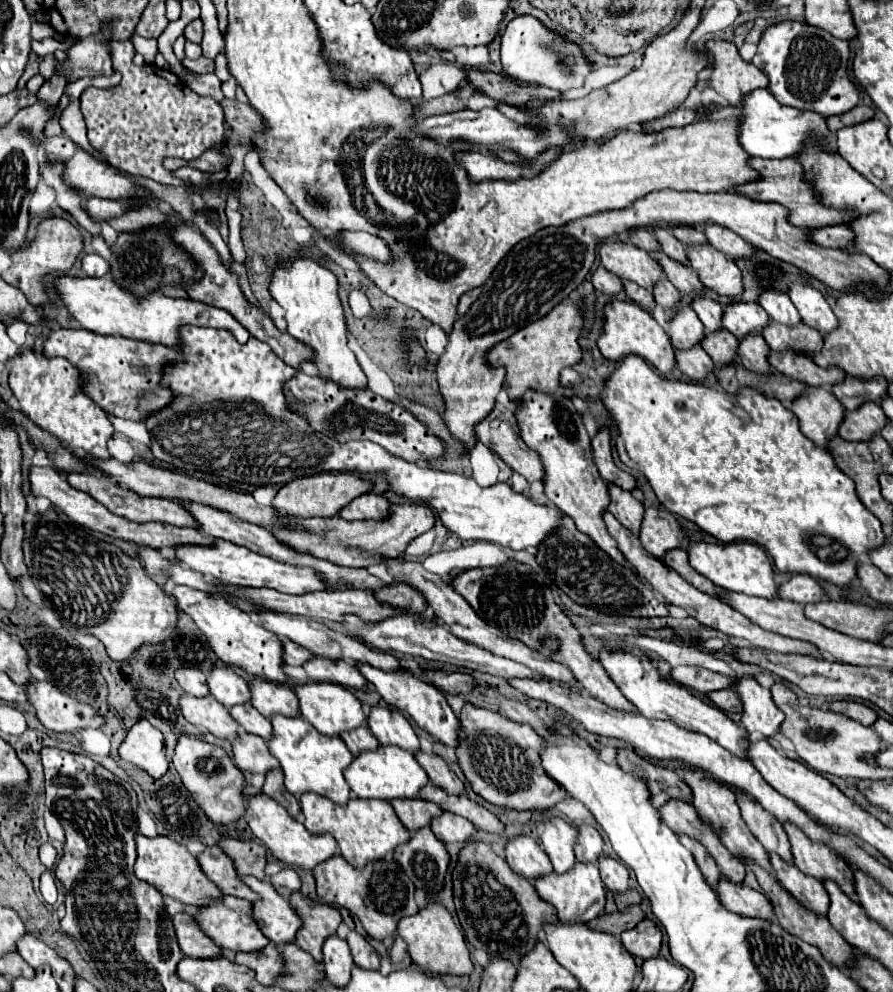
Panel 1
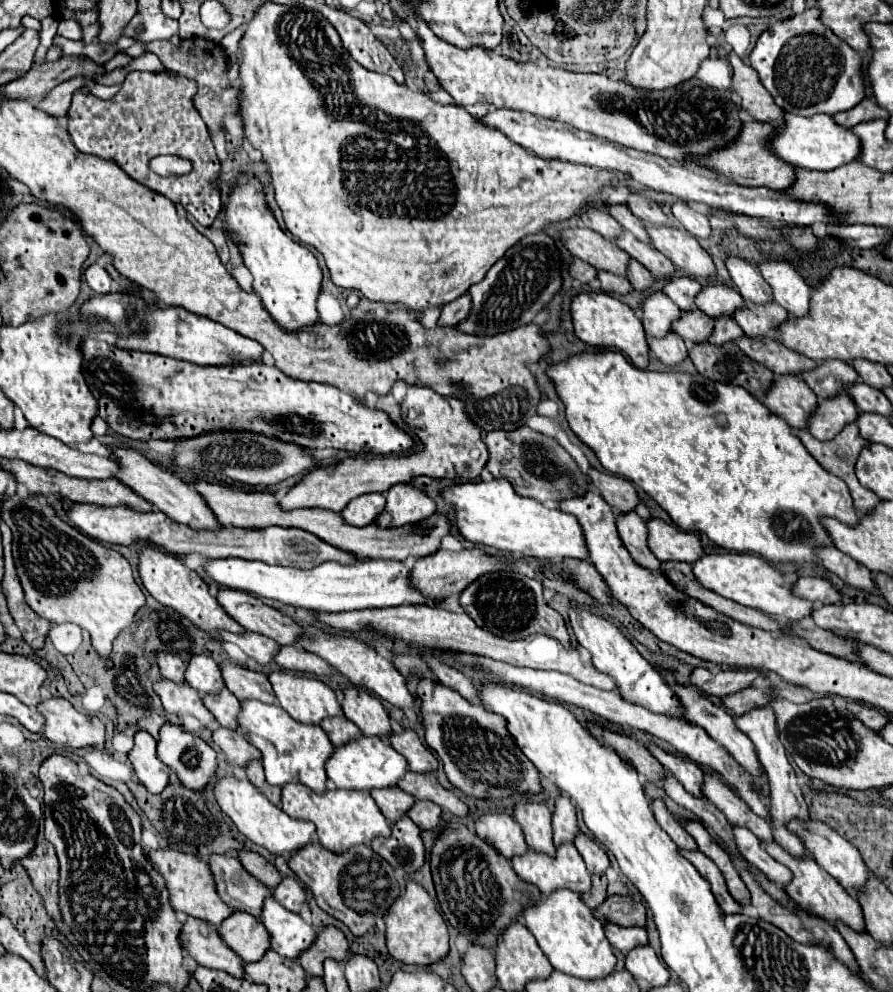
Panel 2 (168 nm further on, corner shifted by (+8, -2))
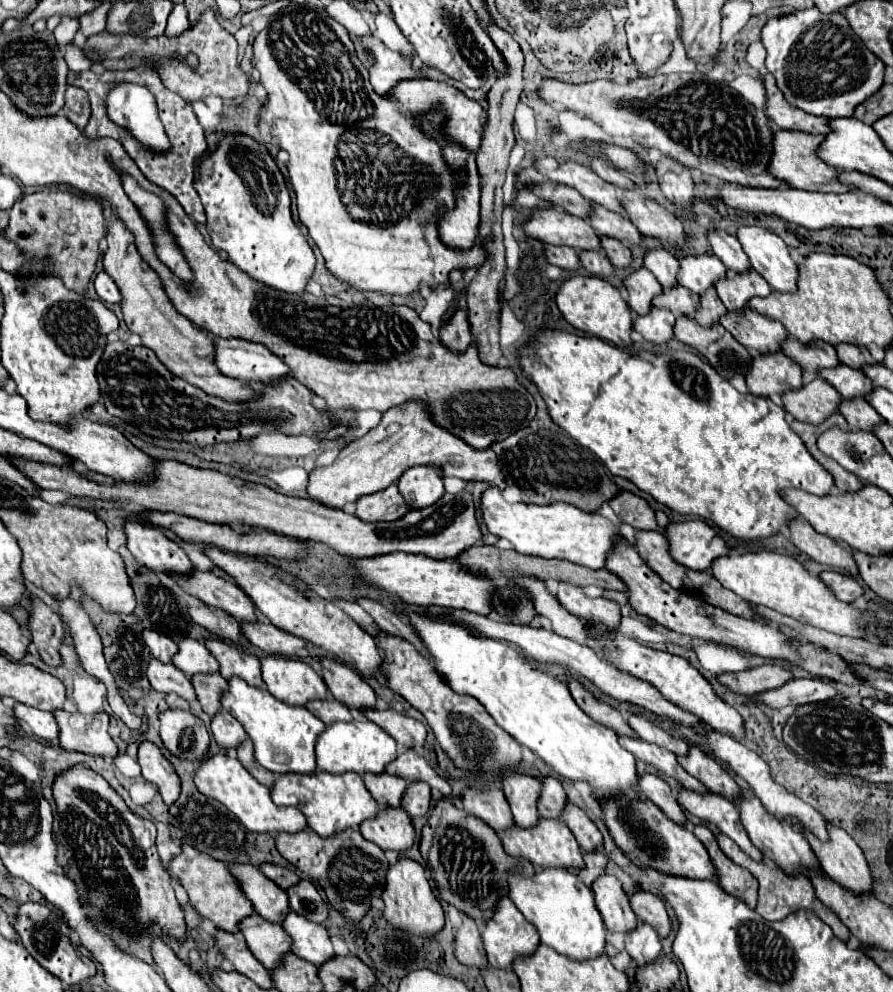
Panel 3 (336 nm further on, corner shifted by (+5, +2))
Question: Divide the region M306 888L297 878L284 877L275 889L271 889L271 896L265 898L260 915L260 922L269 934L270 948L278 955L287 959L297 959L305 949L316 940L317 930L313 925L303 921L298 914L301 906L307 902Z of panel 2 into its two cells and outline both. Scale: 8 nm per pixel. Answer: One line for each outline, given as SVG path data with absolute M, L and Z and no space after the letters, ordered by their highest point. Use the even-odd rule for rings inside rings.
M284 877L275 889L271 889L271 897L285 909L294 913L301 911L301 906L307 902L306 888L297 878Z
M271 896L264 899L259 918L269 934L269 950L275 951L275 953L278 953L278 955L286 957L287 959L297 959L300 953L305 951L305 949L308 949L316 940L318 931L313 925L309 925L309 923L303 921L299 914L294 913L289 909L285 909Z

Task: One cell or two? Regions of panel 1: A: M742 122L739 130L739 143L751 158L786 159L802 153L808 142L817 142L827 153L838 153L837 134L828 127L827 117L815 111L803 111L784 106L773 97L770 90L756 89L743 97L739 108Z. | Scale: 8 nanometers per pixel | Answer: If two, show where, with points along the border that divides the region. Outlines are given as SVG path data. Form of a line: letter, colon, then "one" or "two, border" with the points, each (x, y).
A: one

